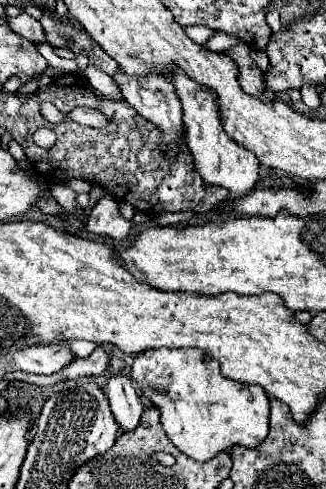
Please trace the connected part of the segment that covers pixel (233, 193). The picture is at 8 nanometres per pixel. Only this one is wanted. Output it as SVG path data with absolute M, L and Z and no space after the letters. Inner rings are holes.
M176 73L174 87L176 87L176 93L184 107L186 145L196 161L194 163L196 171L200 173L206 187L224 187L226 191L230 191L228 199L218 207L218 211L220 211L220 209L224 209L224 205L228 201L234 201L234 199L244 197L250 191L254 191L256 183L260 181L260 177L258 177L260 163L256 157L252 157L252 153L248 153L246 149L240 149L240 145L228 141L228 135L224 133L220 119L216 117L216 93L208 93L208 89L204 89L202 85L188 81L188 77L184 77L184 73Z

